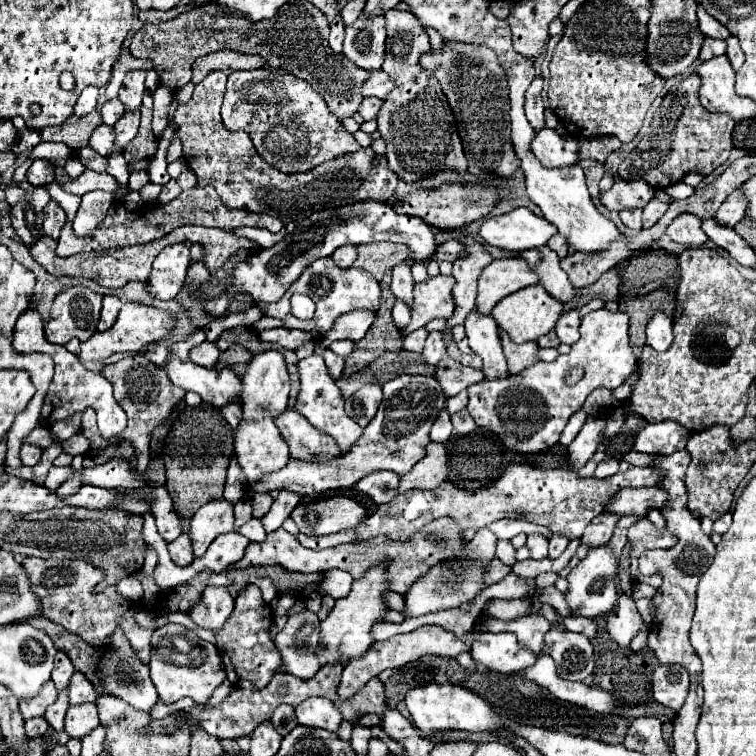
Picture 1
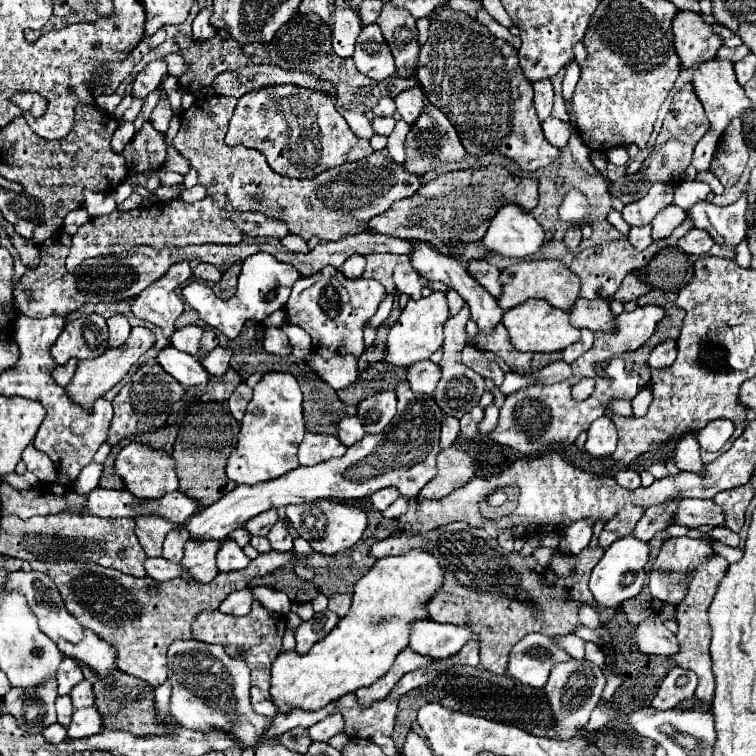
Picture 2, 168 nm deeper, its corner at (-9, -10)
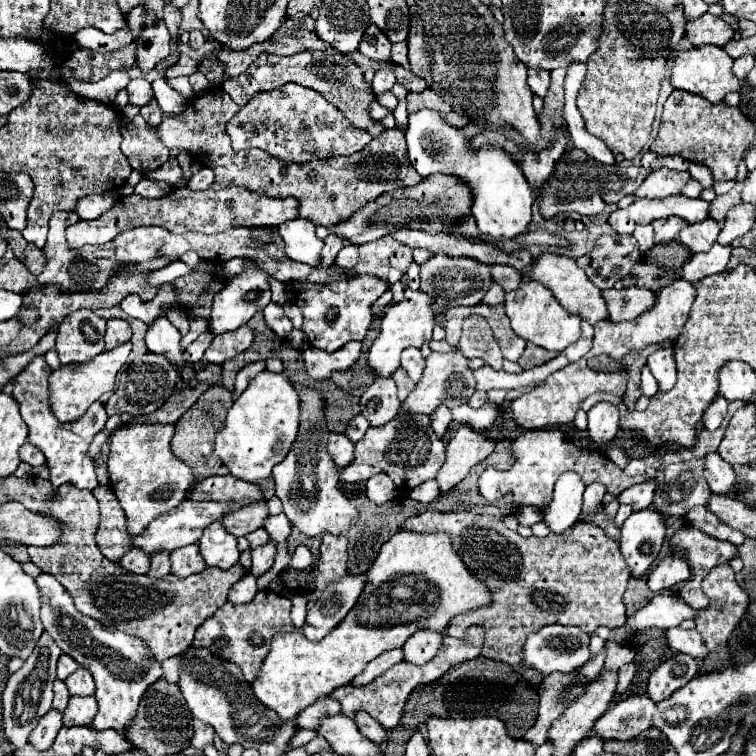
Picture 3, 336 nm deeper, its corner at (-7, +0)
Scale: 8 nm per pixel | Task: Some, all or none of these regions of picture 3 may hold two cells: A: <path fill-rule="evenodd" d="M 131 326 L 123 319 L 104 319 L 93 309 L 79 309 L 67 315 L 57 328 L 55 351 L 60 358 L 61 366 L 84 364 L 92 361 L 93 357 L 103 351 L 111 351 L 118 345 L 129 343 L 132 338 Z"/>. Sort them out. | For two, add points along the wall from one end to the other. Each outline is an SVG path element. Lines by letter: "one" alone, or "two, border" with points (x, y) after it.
A: two, border (107, 320), (104, 334), (105, 349)

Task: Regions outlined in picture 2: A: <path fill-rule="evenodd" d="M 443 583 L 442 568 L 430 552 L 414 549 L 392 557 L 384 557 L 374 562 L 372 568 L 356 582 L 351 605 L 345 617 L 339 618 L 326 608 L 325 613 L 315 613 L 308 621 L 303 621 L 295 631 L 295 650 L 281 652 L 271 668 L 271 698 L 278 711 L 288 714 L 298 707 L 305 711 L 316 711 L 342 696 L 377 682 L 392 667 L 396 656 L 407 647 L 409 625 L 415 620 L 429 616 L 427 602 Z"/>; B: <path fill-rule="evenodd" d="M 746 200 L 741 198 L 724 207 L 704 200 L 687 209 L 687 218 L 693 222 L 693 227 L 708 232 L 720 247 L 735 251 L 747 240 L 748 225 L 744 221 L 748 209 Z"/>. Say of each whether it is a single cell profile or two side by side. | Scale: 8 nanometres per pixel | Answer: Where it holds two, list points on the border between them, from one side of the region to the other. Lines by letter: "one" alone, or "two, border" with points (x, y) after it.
A: two, border (339, 618), (336, 624), (308, 650), (298, 653), (295, 649)
B: one

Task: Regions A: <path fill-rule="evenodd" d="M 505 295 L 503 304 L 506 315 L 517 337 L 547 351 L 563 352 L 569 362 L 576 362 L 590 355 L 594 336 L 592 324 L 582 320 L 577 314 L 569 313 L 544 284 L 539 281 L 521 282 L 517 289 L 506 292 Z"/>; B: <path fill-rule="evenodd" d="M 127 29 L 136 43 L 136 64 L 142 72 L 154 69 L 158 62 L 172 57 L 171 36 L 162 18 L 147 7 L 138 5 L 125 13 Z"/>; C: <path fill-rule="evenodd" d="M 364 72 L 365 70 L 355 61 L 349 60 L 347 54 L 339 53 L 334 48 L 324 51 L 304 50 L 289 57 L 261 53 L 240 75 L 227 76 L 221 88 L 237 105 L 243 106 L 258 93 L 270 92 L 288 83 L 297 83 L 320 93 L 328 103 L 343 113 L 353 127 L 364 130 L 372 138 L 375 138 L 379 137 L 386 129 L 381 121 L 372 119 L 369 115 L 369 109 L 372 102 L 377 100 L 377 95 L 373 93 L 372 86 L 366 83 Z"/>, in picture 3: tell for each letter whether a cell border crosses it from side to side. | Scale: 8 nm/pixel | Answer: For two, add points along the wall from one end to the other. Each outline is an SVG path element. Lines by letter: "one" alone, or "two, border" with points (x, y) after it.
A: two, border (582, 320), (580, 322), (579, 336), (563, 351)
B: one
C: one

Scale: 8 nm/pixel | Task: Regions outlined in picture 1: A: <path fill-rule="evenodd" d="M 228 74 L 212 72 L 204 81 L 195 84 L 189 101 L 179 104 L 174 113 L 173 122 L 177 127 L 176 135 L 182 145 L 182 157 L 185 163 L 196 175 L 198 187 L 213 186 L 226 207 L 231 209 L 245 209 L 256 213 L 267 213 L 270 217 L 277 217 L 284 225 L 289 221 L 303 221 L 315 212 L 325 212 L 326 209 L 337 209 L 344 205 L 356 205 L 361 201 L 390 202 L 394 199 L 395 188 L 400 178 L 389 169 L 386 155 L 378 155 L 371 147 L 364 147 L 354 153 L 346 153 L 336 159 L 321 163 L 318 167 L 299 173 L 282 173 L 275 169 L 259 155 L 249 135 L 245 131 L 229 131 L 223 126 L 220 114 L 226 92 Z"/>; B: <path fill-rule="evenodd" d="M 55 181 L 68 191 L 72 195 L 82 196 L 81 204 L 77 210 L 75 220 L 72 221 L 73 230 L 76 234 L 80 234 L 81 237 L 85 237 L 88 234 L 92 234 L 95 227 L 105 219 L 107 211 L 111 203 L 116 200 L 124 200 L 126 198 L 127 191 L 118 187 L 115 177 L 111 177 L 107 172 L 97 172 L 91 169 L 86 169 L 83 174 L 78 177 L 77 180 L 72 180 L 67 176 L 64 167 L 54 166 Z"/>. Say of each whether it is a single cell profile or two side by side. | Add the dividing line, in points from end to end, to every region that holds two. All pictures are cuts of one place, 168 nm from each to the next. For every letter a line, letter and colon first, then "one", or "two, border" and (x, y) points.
A: one
B: two, border (81, 195), (94, 189), (104, 189), (111, 192), (115, 198)

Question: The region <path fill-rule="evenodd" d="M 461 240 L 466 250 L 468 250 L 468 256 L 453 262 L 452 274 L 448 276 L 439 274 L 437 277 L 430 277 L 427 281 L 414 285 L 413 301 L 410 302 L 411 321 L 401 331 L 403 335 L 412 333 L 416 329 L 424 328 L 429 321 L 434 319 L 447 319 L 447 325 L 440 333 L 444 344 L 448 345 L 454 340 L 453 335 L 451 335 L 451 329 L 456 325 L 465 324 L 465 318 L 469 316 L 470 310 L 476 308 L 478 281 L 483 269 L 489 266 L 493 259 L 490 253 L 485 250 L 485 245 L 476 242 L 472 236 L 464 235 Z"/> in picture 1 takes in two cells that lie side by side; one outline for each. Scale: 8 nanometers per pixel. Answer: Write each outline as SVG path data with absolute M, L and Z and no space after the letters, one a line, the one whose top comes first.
M464 235L461 240L468 250L468 256L453 262L454 286L452 295L454 310L452 317L446 320L445 329L440 332L446 345L454 340L451 329L456 325L465 324L465 318L469 316L470 310L476 308L478 281L483 269L493 261L490 253L485 250L485 245L476 242L472 236Z
M452 274L430 277L423 283L416 283L413 290L413 301L410 302L411 321L401 331L403 335L416 329L424 328L434 319L449 319L454 310Z

